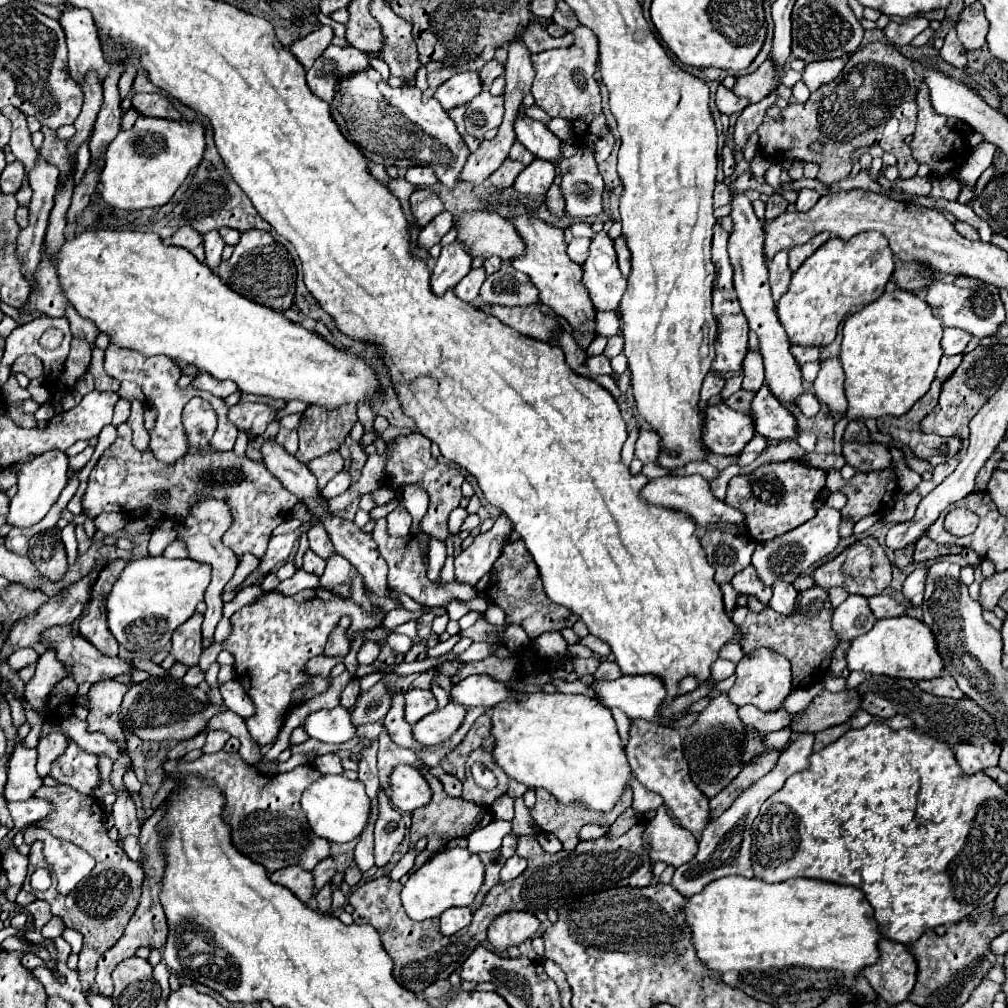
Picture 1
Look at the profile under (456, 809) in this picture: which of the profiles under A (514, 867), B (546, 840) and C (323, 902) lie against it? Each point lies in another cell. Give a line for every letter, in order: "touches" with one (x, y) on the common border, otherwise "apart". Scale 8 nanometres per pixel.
A: apart
B: apart
C: apart

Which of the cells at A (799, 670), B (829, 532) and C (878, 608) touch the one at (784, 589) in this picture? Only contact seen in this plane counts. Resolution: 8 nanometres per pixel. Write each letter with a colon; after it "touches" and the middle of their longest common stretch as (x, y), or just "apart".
A: touches (783, 613)
B: touches (780, 579)
C: apart

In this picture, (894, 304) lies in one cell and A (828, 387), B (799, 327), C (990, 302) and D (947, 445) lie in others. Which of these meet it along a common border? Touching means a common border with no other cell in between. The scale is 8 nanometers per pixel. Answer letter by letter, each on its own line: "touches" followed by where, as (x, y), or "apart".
A: touches (843, 383)
B: touches (864, 306)
C: touches (935, 308)
D: touches (911, 407)

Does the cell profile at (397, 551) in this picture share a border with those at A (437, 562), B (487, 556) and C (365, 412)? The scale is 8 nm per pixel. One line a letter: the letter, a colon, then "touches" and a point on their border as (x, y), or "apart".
A: touches (429, 578)
B: touches (464, 583)
C: apart

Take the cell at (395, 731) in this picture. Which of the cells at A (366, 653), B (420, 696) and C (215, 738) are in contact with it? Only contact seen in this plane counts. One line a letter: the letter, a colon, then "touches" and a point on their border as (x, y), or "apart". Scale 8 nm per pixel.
A: apart
B: touches (403, 712)
C: apart

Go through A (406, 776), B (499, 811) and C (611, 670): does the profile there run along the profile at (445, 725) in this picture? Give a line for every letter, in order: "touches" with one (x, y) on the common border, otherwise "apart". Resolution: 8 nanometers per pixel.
A: apart
B: apart
C: apart

